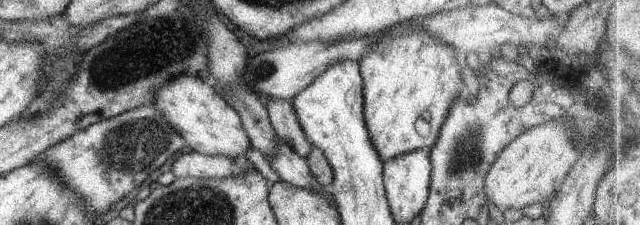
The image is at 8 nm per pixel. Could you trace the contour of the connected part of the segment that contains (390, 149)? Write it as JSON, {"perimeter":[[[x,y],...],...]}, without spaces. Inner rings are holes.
{"perimeter":[[[397,25],[381,34],[358,62],[362,76],[363,118],[369,138],[383,162],[427,148],[431,150],[438,142],[449,110],[469,90],[461,78],[461,70],[467,65],[459,62],[459,51],[453,46],[430,36],[420,25]]]}

